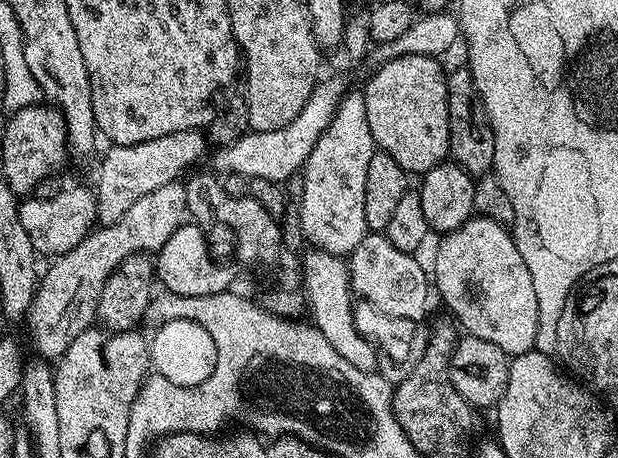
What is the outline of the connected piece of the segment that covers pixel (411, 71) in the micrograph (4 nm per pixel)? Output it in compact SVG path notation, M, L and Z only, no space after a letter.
M408 55L390 59L376 69L377 72L363 87L365 97L367 124L370 125L371 137L384 154L390 155L407 173L424 173L435 165L446 162L449 155L449 114L447 113L446 76L441 75L441 67L432 55Z

